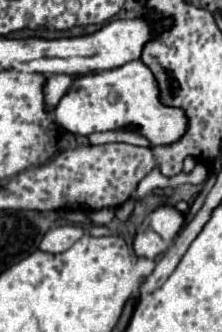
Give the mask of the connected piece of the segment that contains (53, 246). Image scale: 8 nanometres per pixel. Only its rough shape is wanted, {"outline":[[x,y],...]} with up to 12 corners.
{"outline":[[61,225],[45,233],[39,249],[67,251],[81,235],[79,225]]}

